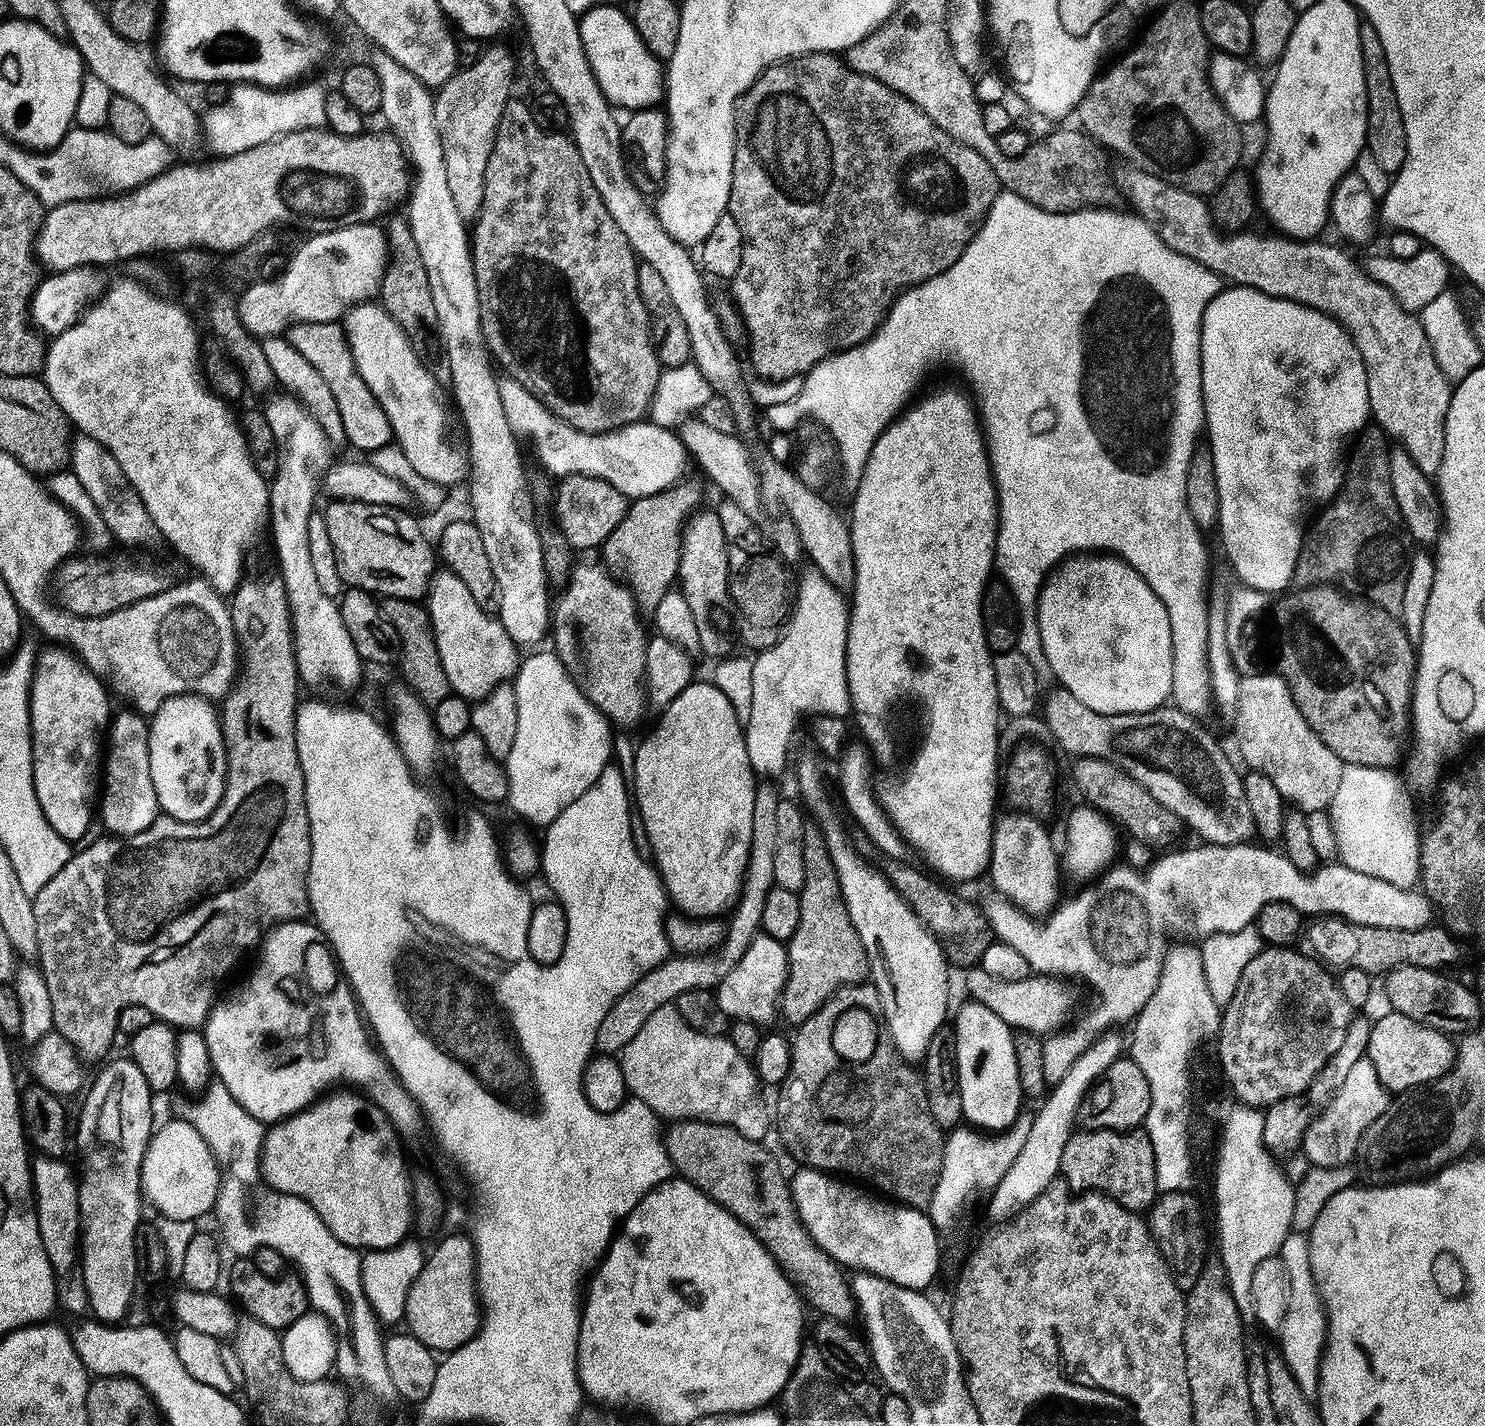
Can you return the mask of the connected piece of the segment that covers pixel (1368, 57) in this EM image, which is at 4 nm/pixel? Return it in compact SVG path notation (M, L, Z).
M1361 19L1360 22L1360 49L1364 55L1364 79L1368 86L1368 138L1366 141L1367 155L1372 155L1372 160L1384 172L1395 174L1406 162L1406 134L1404 133L1404 123L1402 122L1402 114L1400 107L1396 101L1394 94L1394 86L1392 79L1388 73L1388 66L1384 63L1384 51L1380 49L1378 42L1378 30L1374 30L1374 26L1370 26L1370 22Z

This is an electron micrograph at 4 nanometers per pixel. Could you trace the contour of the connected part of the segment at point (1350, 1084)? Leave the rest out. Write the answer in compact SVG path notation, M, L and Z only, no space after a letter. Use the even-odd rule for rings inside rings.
M1367 1058L1354 1062L1342 1086L1338 1086L1332 1099L1316 1113L1316 1119L1306 1130L1302 1151L1308 1156L1310 1164L1324 1168L1347 1165L1356 1156L1356 1147L1366 1126L1370 1126L1370 1122L1386 1110L1389 1099L1390 1093L1381 1086L1372 1063Z

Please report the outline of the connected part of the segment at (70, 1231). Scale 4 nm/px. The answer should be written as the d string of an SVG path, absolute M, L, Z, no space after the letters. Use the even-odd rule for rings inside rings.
M37 1155L31 1161L38 1234L42 1234L42 1246L46 1250L46 1258L50 1258L50 1266L59 1268L60 1272L67 1271L72 1256L78 1252L82 1244L78 1180L74 1172L71 1172L64 1163L63 1159L55 1160L41 1155Z

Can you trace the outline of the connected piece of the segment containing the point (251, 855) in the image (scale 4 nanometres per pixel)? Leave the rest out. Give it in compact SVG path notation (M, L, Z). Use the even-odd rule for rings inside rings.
M279 575L252 576L241 579L239 586L230 596L232 609L232 625L236 631L236 643L242 663L238 668L238 679L223 697L219 709L220 729L224 731L224 745L228 751L228 769L224 793L215 808L205 820L182 822L172 816L159 815L155 822L146 826L133 836L120 838L104 838L96 840L89 848L81 850L77 856L69 855L65 859L62 870L42 886L42 890L34 897L34 923L38 926L38 967L44 976L46 990L50 990L50 1010L54 1010L52 1027L70 1046L77 1056L85 1062L103 1061L112 1048L112 1039L118 1036L118 1014L126 1006L146 1006L152 1017L163 1020L177 1030L200 1030L212 1013L212 1006L218 999L216 991L220 983L240 964L240 959L248 951L255 949L263 941L268 929L287 920L302 920L309 915L308 907L308 870L312 853L312 835L310 834L310 818L306 810L306 794L304 793L304 775L298 758L296 745L296 651L292 645L292 615L288 609L288 599L284 583Z

